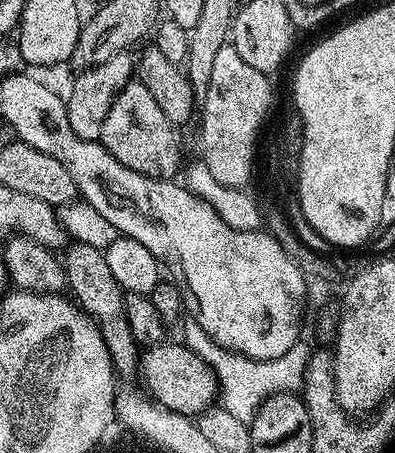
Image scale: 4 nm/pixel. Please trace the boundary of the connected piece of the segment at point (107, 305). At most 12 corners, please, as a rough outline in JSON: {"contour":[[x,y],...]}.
{"contour":[[105,252],[64,253],[69,296],[98,324],[115,374],[140,373],[126,297]]}

